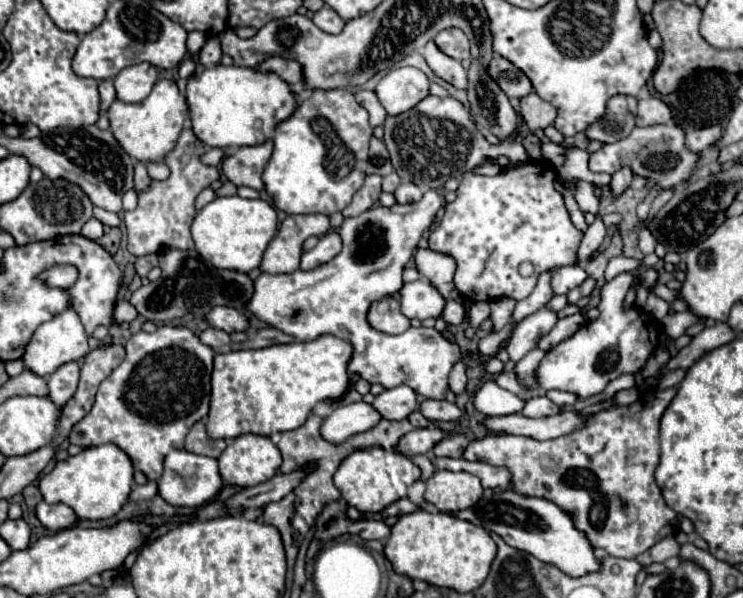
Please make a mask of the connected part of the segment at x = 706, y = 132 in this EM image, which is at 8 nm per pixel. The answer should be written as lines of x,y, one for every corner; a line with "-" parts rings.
711,125
711,127
703,127
703,129
691,129
685,133
685,147
693,153
699,153
705,147
711,147
719,137
721,137
719,125

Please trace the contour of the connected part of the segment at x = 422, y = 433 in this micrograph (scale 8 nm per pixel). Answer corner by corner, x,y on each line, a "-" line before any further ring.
417,429
407,435
403,435
399,443
399,451
407,455
417,455
417,453
429,453
437,441
443,439
441,429

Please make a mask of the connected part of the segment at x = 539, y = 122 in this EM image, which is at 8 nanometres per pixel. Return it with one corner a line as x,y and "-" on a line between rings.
529,93
519,101
517,113
523,117
523,123
529,127
529,131
549,127
557,115
555,107
543,99
539,99
535,93

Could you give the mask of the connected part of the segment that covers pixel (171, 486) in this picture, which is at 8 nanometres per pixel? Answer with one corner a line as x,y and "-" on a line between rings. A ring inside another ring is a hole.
173,449
165,457
163,467
165,467
163,469
163,475
157,481
159,495
169,505
175,505
175,507
201,507
201,505
209,503
219,493
219,489
223,485
221,475
219,475
219,469
217,469
217,461
211,459
211,457
195,455
195,453
183,451
183,449
181,451
179,449
-
187,477
189,477
189,487
187,487

